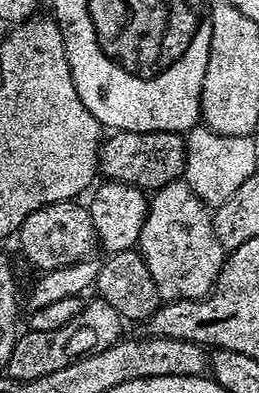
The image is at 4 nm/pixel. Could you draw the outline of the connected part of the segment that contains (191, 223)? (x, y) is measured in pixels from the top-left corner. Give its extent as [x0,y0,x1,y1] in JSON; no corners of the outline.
[137,179,225,302]

